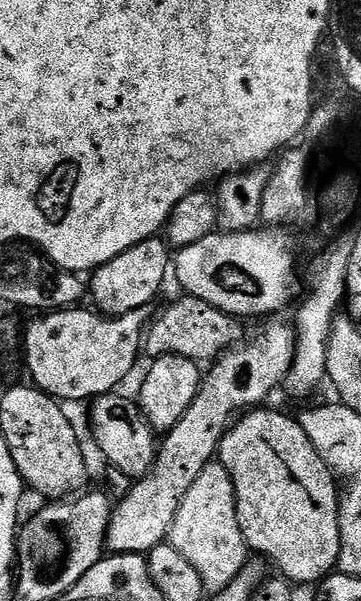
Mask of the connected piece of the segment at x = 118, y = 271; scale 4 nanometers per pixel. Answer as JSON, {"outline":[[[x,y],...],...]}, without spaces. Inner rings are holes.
{"outline":[[[155,238],[152,240],[145,240],[144,242],[140,242],[136,246],[132,246],[132,250],[124,250],[124,254],[120,254],[116,258],[112,258],[112,262],[108,262],[104,266],[100,266],[99,268],[94,269],[92,275],[89,277],[88,280],[88,292],[89,295],[92,297],[94,296],[94,304],[93,307],[97,309],[99,313],[103,317],[106,318],[113,318],[116,316],[123,316],[124,314],[132,314],[132,310],[140,310],[141,308],[146,308],[147,306],[150,306],[150,303],[153,302],[154,299],[158,296],[158,291],[162,288],[162,283],[166,280],[166,272],[168,276],[168,269],[171,267],[172,264],[172,252],[171,249],[168,247],[167,241],[162,238]]]}

